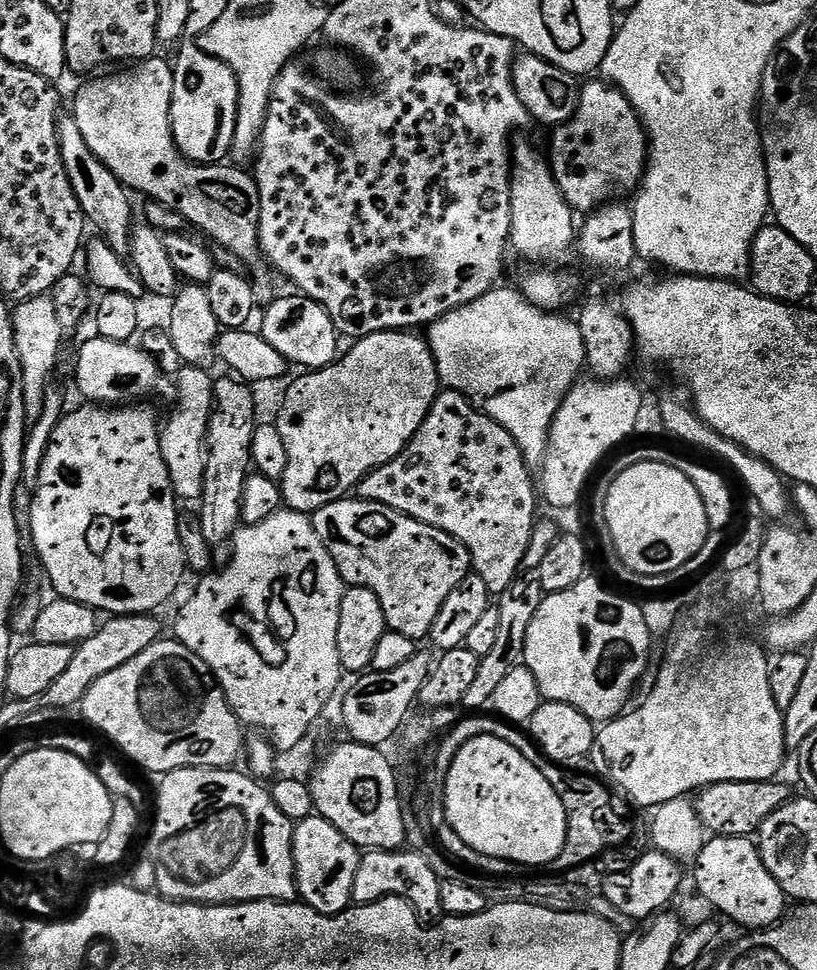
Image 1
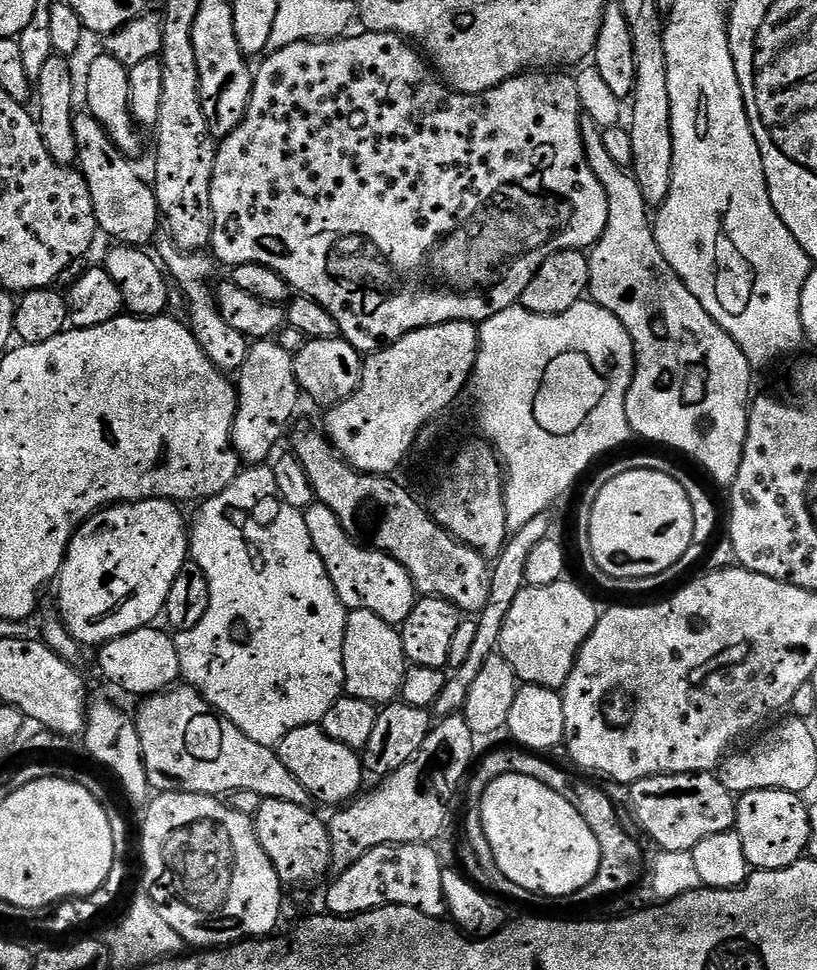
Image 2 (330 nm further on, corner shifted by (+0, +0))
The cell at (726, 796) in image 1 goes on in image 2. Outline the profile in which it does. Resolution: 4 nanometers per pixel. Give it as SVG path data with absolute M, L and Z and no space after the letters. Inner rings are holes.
M711 772L642 778L631 785L630 792L637 822L661 852L691 852L702 838L735 829L737 797Z

